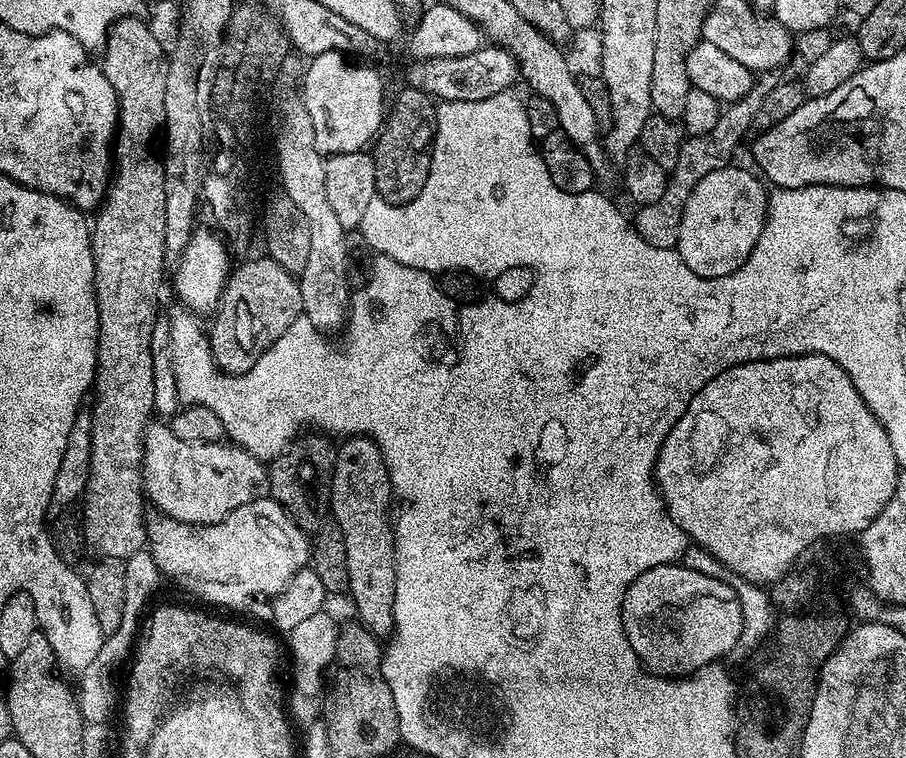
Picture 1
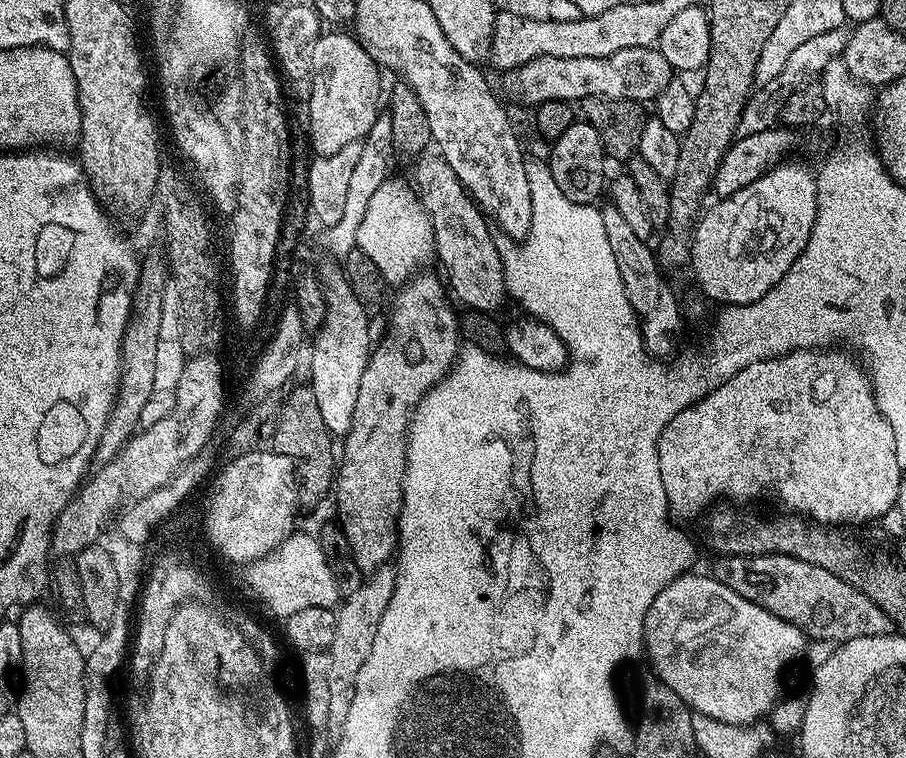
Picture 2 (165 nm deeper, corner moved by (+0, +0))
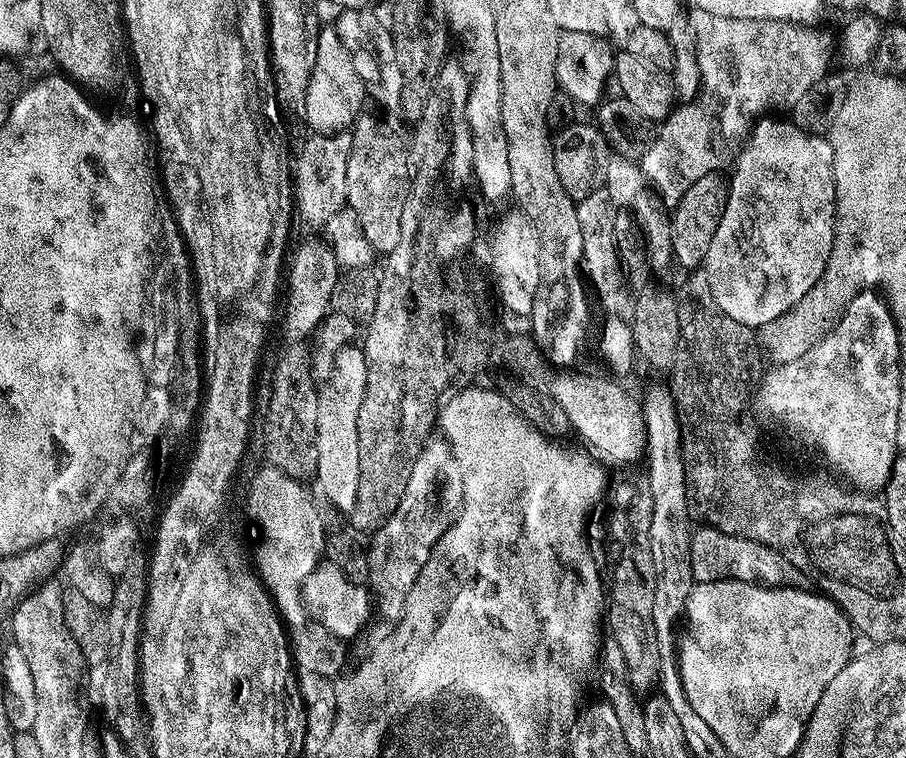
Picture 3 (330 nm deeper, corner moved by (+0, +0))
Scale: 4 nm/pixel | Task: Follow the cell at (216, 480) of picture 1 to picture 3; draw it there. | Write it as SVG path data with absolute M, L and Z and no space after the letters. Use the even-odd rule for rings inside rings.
M264 466L264 469L252 480L248 488L248 516L260 527L260 545L254 554L254 568L263 585L267 588L275 610L282 617L283 623L288 623L292 628L304 627L309 619L308 609L304 606L304 579L315 570L318 558L325 555L326 536L324 540L324 528L316 524L316 504L312 496L307 492L305 485L299 480L290 478L286 473L277 468Z

